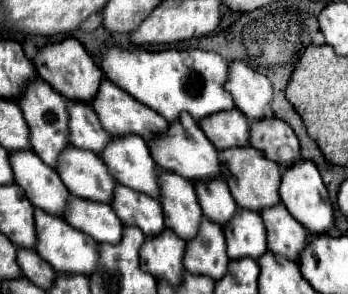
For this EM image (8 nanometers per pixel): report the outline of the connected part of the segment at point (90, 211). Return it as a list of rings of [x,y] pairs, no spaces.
[[[71,197],[65,219],[97,243],[115,245],[123,237],[123,223],[107,203],[89,203],[85,199]]]

